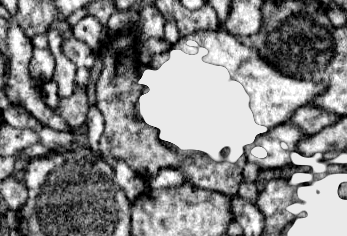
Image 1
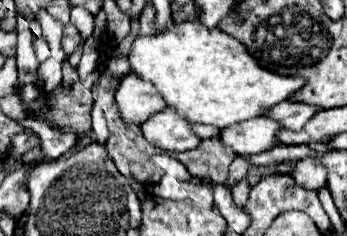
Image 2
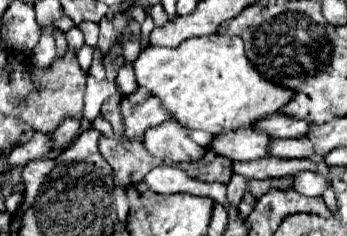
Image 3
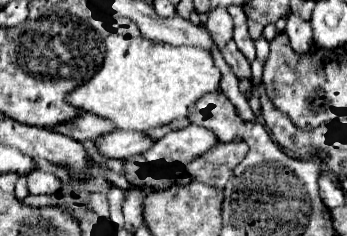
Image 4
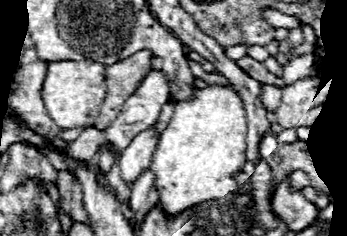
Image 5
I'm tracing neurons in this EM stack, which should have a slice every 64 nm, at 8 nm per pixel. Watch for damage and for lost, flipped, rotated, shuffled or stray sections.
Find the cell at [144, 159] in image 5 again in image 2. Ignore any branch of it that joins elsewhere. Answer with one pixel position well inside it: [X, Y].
[257, 135]

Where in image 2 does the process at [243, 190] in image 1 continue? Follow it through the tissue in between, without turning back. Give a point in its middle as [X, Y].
[241, 193]

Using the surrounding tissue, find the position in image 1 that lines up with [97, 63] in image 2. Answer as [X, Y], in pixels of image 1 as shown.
[108, 72]

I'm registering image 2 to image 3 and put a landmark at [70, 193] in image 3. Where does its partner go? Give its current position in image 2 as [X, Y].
[77, 201]

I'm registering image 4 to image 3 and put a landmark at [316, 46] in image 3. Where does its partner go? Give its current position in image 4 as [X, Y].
[30, 46]

